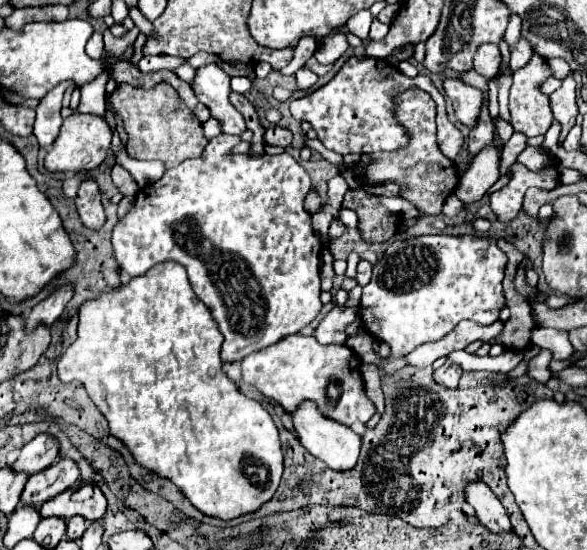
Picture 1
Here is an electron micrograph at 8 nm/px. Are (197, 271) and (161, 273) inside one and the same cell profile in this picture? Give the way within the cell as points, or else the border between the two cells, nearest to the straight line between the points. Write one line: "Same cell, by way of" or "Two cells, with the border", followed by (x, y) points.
Two cells, with the border (134, 278), (145, 274), (148, 270), (152, 269), (152, 266), (159, 264), (161, 261), (176, 261), (186, 269), (192, 290), (200, 299)

